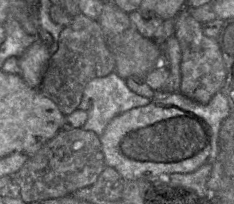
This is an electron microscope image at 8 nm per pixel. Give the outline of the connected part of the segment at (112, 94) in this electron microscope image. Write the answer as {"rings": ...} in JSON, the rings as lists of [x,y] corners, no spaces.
{"rings":[[[116,71],[111,72],[105,77],[94,78],[86,84],[78,106],[78,109],[87,113],[87,121],[81,129],[93,131],[97,136],[101,137],[106,126],[114,117],[132,108],[146,106],[150,101],[151,99],[140,96],[130,90],[125,79],[121,78]]]}

